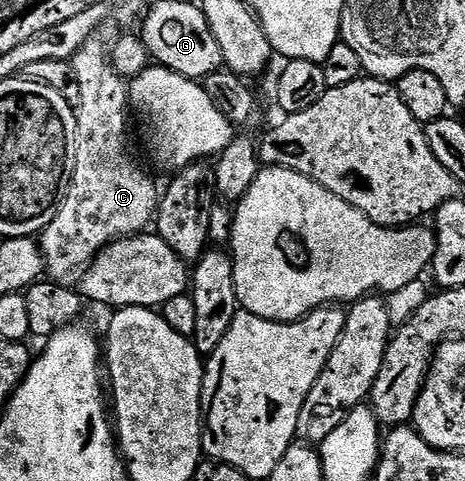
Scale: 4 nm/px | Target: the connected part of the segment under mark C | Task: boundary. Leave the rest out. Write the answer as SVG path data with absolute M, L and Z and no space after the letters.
M94 36L88 39L70 60L73 72L77 76L77 84L81 88L75 111L80 140L77 144L77 161L73 163L73 180L57 216L49 220L49 224L37 238L43 253L46 273L54 281L62 283L78 279L110 242L115 242L118 238L130 238L132 234L144 233L154 223L161 197L160 187L155 187L154 180L135 163L135 158L127 147L129 86L124 75L118 74L112 68L108 43L103 43L100 38Z

